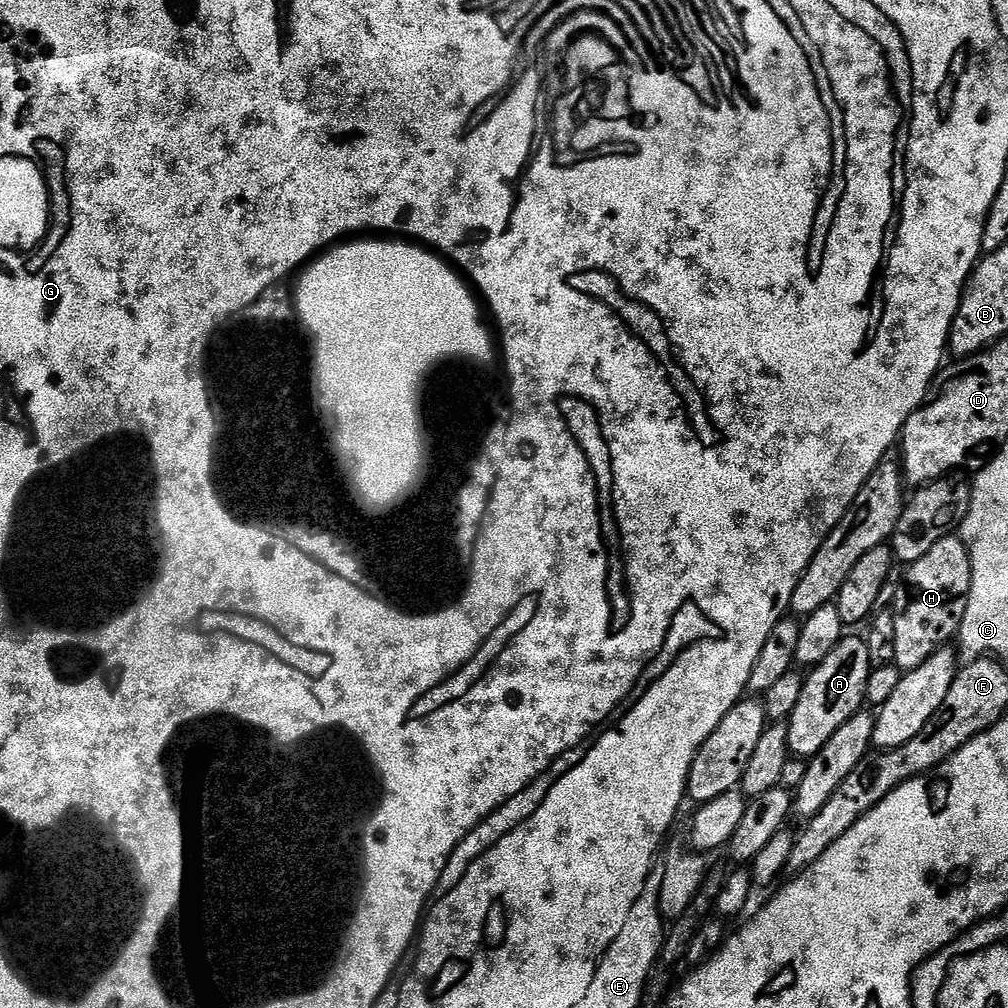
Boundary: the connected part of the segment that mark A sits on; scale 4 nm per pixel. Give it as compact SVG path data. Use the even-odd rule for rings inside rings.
M852 634L826 654L821 664L807 673L802 690L802 698L798 698L798 706L794 706L794 714L788 717L788 751L796 758L811 758L826 746L833 736L834 730L842 726L856 712L865 707L864 691L870 678L873 666L870 662L870 650L867 639L860 640Z

